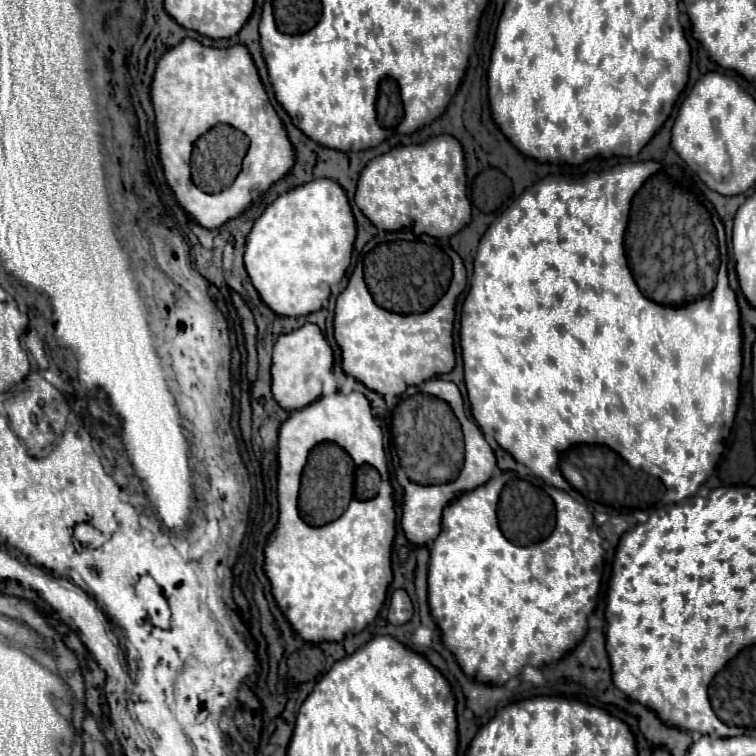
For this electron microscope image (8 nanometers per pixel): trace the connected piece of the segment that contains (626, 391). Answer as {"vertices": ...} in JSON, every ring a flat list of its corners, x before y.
{"vertices":[[632,162,618,164,600,172,588,172,582,177,569,178,563,175,548,175,548,178,538,181,530,186,524,194,516,198,503,214,501,213,494,224,486,230,478,244,478,252,474,258,474,286,470,284,468,296,462,304,462,316,460,316,460,346,462,346,462,360,464,360,464,382,468,390,470,400,470,412,478,426,488,434,494,436,498,446,512,454,512,458,520,464,524,464,534,476,542,478,544,482,570,492,568,484,564,486,564,478,560,478,558,456,562,450,566,450,572,444,604,444,604,446,578,446,574,448,574,458,568,458,568,468,564,474,568,476,568,482,578,490,588,502,600,504,610,514,632,514,636,510,642,510,646,514,652,514,660,508,680,502,684,498,690,498,696,494,698,486,706,480,706,476,716,466,722,450,724,450,724,438,730,435,734,424,736,412,740,401,740,375,742,372,742,334,740,334,740,312,736,304,736,294,728,286,728,256,726,256,726,236,722,221,717,212,711,216,716,232,718,232,718,250,720,254,720,266,717,273,717,281,712,294,704,300,690,302,682,306,686,300,686,294,682,298,682,288,674,288,672,300,674,302,662,302,664,306,648,300,638,290,626,258,624,258,624,232,628,224,628,206,632,202,634,192,648,180,652,174,663,170,662,164,656,162]]}

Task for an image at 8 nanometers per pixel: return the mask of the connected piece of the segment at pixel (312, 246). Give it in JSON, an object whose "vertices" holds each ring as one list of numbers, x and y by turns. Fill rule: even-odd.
{"vertices":[[318,178,308,184,296,186,286,194,278,196,272,204,266,206,262,216,254,222,244,252,246,272,264,300,264,304,280,316,306,316,318,312,330,296,334,284,340,282,346,268,350,266,350,256,356,238,356,222,348,204,346,192,328,178]]}

